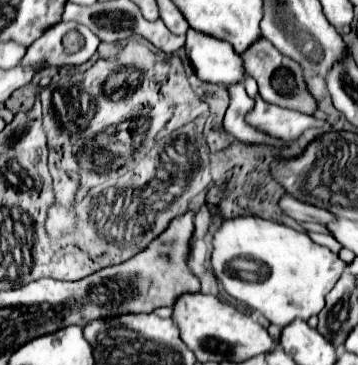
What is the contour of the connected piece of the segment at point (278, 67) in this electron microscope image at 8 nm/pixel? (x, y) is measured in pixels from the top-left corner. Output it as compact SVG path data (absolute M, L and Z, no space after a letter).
M259 39L255 41L251 47L247 47L247 51L243 51L239 55L243 59L243 67L247 67L247 73L257 81L259 85L259 95L267 101L267 103L275 103L279 107L287 107L287 109L295 109L301 113L313 113L313 109L317 107L315 99L309 95L307 85L303 81L303 69L299 67L299 63L295 63L291 57L279 53L267 39Z

